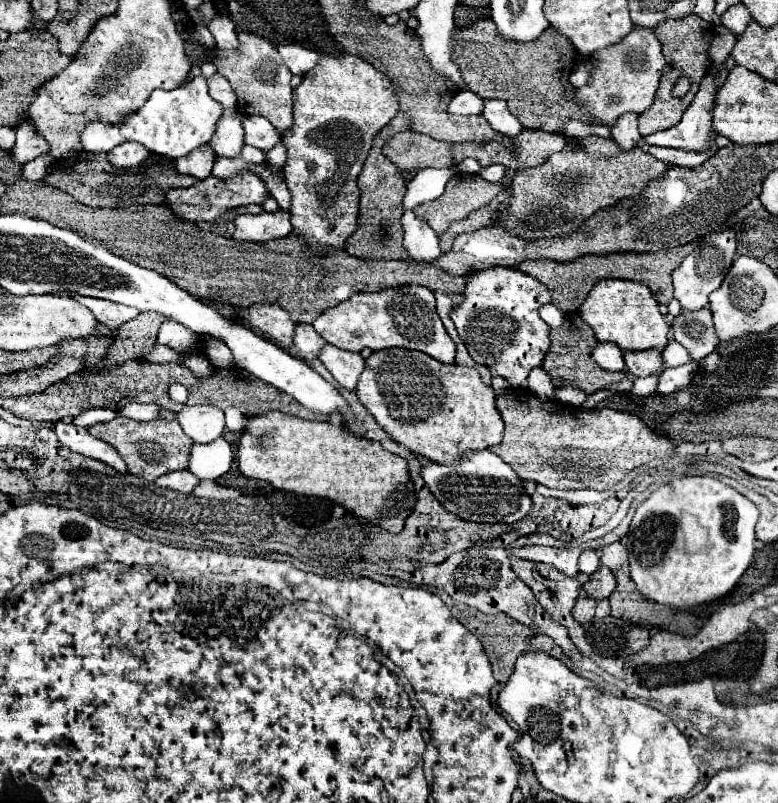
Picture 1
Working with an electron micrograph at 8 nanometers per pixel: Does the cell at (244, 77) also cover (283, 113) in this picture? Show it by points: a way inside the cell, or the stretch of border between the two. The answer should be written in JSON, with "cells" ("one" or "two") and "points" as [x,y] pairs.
{"cells":"one","points":[[258,99]]}

